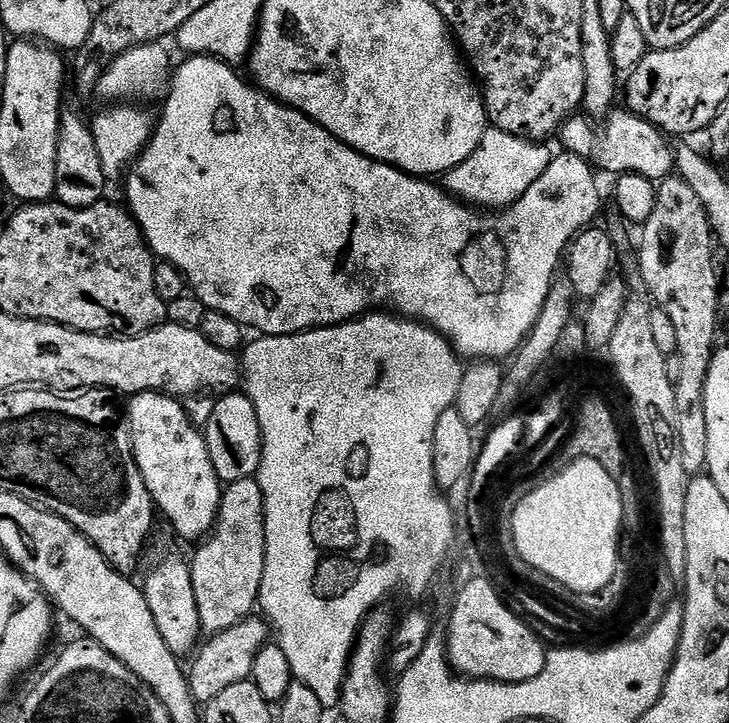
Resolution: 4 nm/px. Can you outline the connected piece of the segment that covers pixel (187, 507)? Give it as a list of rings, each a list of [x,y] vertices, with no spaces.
[[[138,392],[129,400],[132,401],[128,404],[128,412],[126,408],[126,419],[132,438],[132,453],[157,513],[163,519],[165,516],[184,540],[199,541],[207,537],[216,527],[222,485],[214,470],[214,462],[210,462],[210,450],[203,431],[194,427],[183,403],[175,396]]]

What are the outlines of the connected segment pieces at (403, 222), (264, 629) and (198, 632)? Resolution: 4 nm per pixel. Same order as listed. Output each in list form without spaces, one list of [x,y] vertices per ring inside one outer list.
[[[188,56],[185,61],[180,69],[177,67],[171,73],[171,88],[162,104],[164,113],[160,120],[158,116],[151,140],[127,173],[126,207],[138,222],[152,255],[157,261],[173,264],[183,274],[191,295],[197,296],[207,311],[226,314],[226,318],[234,318],[234,322],[244,325],[245,329],[252,331],[253,328],[260,336],[293,336],[315,328],[345,324],[347,320],[358,320],[377,310],[394,310],[401,318],[426,324],[440,332],[461,358],[469,356],[467,359],[472,362],[503,361],[503,356],[511,357],[531,335],[538,314],[542,314],[546,294],[550,294],[550,286],[557,279],[556,267],[559,264],[561,267],[572,241],[595,221],[592,219],[600,212],[597,173],[583,156],[565,151],[553,155],[546,174],[542,174],[542,178],[538,178],[518,202],[503,210],[481,210],[457,200],[431,179],[410,176],[400,168],[354,151],[310,117],[267,96],[255,83],[244,81],[233,65],[217,60],[215,56]]]
[[[256,614],[238,622],[238,626],[230,626],[230,630],[222,630],[205,639],[202,647],[195,653],[191,661],[193,662],[192,668],[190,664],[188,672],[188,685],[197,704],[206,706],[214,698],[218,698],[222,690],[227,690],[230,686],[238,686],[238,682],[249,679],[252,675],[254,658],[258,658],[258,654],[264,649],[264,645],[269,643],[269,640],[268,621]]]
[[[176,556],[166,557],[161,564],[156,564],[149,570],[148,577],[142,580],[142,591],[146,598],[146,606],[150,606],[150,614],[154,614],[158,634],[162,634],[166,646],[170,646],[170,650],[176,656],[191,657],[201,643],[202,629],[198,618],[198,602],[194,598],[194,582],[189,561],[179,560]]]

